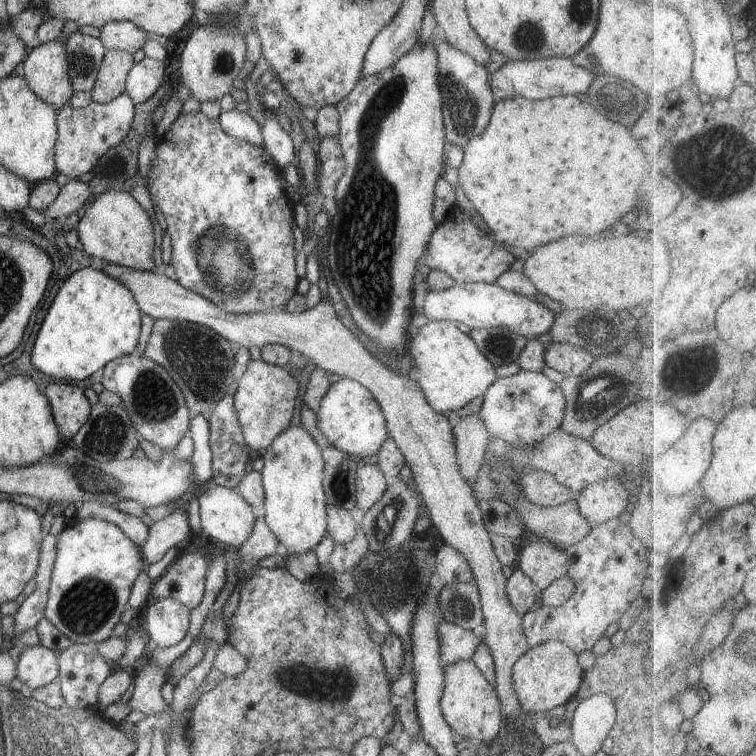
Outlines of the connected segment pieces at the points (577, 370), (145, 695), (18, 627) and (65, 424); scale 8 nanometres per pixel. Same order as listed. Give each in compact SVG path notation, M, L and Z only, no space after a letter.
M552 341L544 353L545 364L564 377L580 376L590 368L594 359L595 356L588 350L567 342Z
M151 660L143 671L134 675L134 692L127 702L130 710L138 710L146 716L160 716L169 710L160 690L166 682L167 674L163 668L152 665Z
M46 534L41 542L39 552L39 565L36 574L36 589L20 604L14 617L13 642L26 632L37 627L37 624L45 617L44 611L49 597L49 584L56 556L56 535Z
M64 382L49 383L43 395L50 403L63 442L72 444L71 438L90 416L90 401L82 389L74 384L64 384Z

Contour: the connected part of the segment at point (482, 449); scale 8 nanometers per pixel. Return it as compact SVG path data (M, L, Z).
M478 414L461 418L454 432L456 438L457 465L459 473L469 482L474 490L478 470L482 468L487 447L489 446L489 432L484 421Z

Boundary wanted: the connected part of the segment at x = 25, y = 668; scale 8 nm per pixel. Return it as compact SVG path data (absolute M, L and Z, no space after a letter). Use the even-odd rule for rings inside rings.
M42 645L26 647L15 666L18 680L23 682L24 691L39 689L59 676L58 659L53 650Z

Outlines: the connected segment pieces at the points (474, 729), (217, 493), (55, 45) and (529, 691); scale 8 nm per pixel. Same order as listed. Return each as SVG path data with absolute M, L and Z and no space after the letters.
M458 661L455 664L444 664L445 668L445 690L441 698L441 711L449 727L463 739L468 738L472 743L489 742L500 732L502 718L500 717L500 699L496 694L494 686L480 672L475 662Z
M220 485L212 486L200 496L199 513L202 525L202 534L210 544L222 547L224 550L237 550L248 540L252 534L257 517L252 512L252 507L243 496L234 489L229 489Z
M65 37L34 47L23 61L20 75L36 96L60 110L75 93L69 75Z
M546 641L532 647L513 666L513 686L525 712L548 712L577 696L583 679L583 668L577 654L560 641Z

